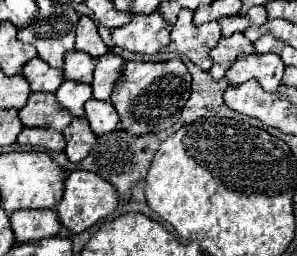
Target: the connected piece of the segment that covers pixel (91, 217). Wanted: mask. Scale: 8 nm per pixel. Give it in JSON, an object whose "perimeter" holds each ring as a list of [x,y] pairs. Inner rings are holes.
{"perimeter":[[[72,171],[66,181],[64,181],[64,197],[56,207],[60,225],[64,229],[68,229],[70,233],[82,233],[88,227],[92,227],[96,221],[104,219],[106,215],[110,215],[116,205],[118,205],[118,197],[116,197],[116,189],[102,177],[98,177],[96,173],[90,171]]]}

